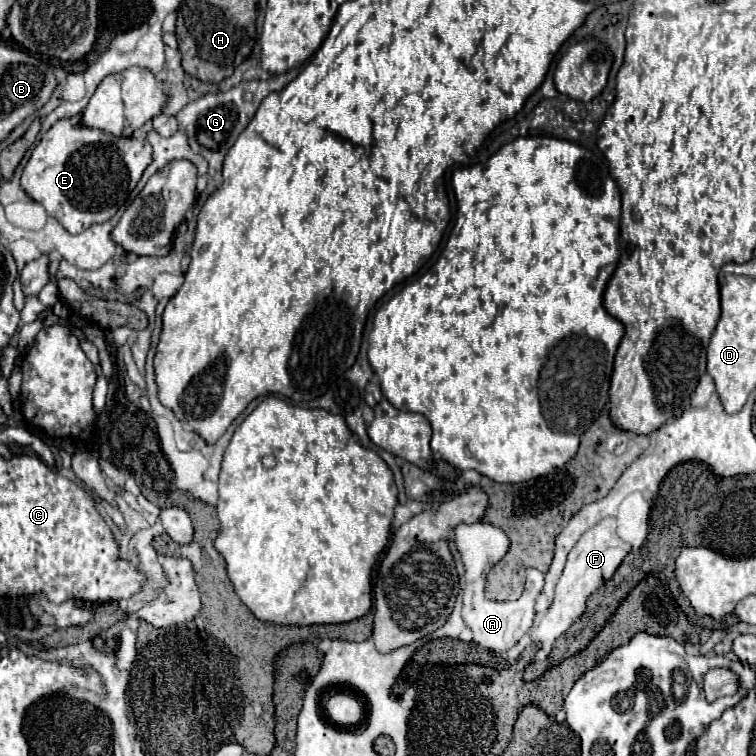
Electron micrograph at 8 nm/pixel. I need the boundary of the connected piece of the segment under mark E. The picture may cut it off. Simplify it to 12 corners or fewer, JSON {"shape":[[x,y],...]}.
{"shape":[[62,119],[20,183],[68,233],[126,205],[144,139]]}

